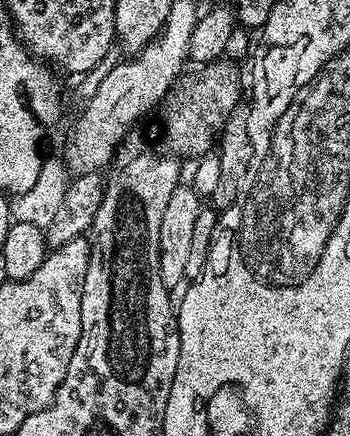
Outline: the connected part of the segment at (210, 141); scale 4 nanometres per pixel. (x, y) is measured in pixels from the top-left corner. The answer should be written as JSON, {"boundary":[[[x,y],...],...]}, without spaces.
{"boundary":[[[223,57],[203,64],[196,72],[185,72],[171,88],[164,101],[163,148],[178,159],[200,159],[209,154],[227,117],[237,108],[240,99],[240,71],[236,64]]]}

